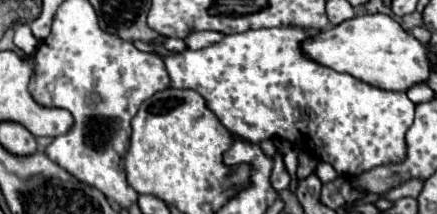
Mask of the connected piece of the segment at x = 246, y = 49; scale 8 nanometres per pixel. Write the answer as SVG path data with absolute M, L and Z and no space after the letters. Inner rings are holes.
M279 27L279 29L251 29L251 31L245 31L245 33L235 33L235 35L227 35L223 41L219 41L217 45L211 45L211 47L205 47L205 49L199 49L199 51L183 51L183 53L177 53L173 57L165 57L165 67L169 71L169 77L171 77L171 87L175 89L195 89L199 91L205 99L207 99L207 105L209 109L217 115L217 119L229 129L233 131L235 135L251 141L251 143L261 143L265 139L287 139L291 141L299 151L305 151L305 153L313 153L317 159L321 161L327 161L335 167L335 171L339 175L357 175L357 173L363 173L363 171L369 171L377 165L385 165L385 163L397 163L397 161L403 161L405 159L405 133L409 129L409 125L413 123L413 109L415 105L409 101L409 97L403 93L403 91L385 91L385 89L379 89L379 87L373 87L369 83L363 83L351 75L345 75L345 73L337 73L329 67L323 67L323 65L317 65L315 61L311 61L307 55L301 53L299 45L303 39L307 37L313 37L317 35L319 31L305 31L305 29L293 29L293 27Z

